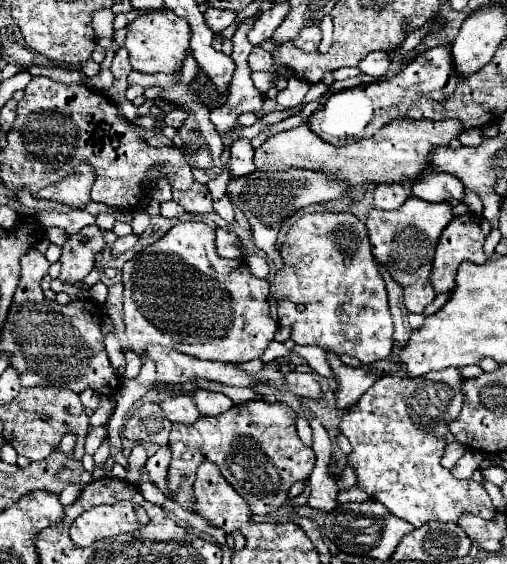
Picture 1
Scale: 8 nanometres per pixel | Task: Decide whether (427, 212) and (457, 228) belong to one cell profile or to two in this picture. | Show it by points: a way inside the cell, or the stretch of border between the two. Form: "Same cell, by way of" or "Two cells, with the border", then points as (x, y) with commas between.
Two cells, with the border (436, 294), (430, 281), (435, 248), (437, 247), (441, 232), (443, 232), (447, 224), (454, 217)

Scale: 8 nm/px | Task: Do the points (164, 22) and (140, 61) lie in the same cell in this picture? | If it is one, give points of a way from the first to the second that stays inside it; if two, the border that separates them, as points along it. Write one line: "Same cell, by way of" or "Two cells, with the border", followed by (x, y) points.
Same cell, by way of (155, 64)

